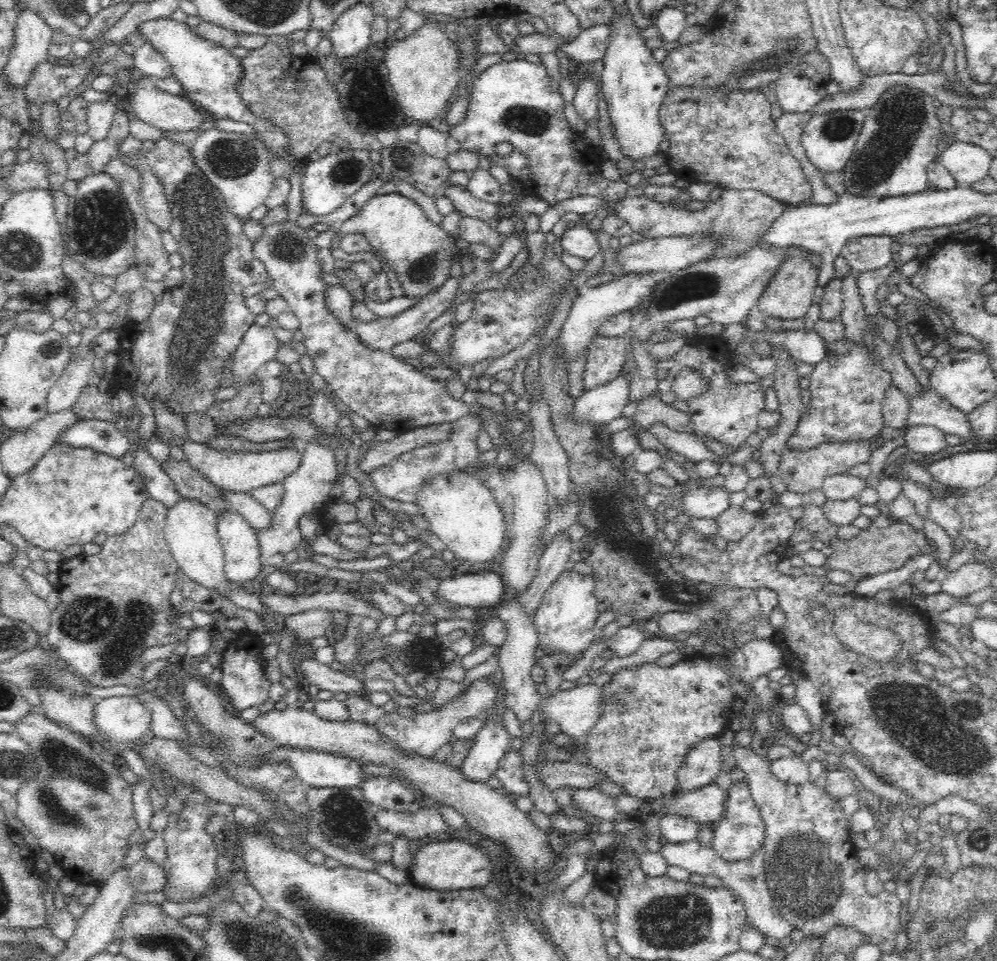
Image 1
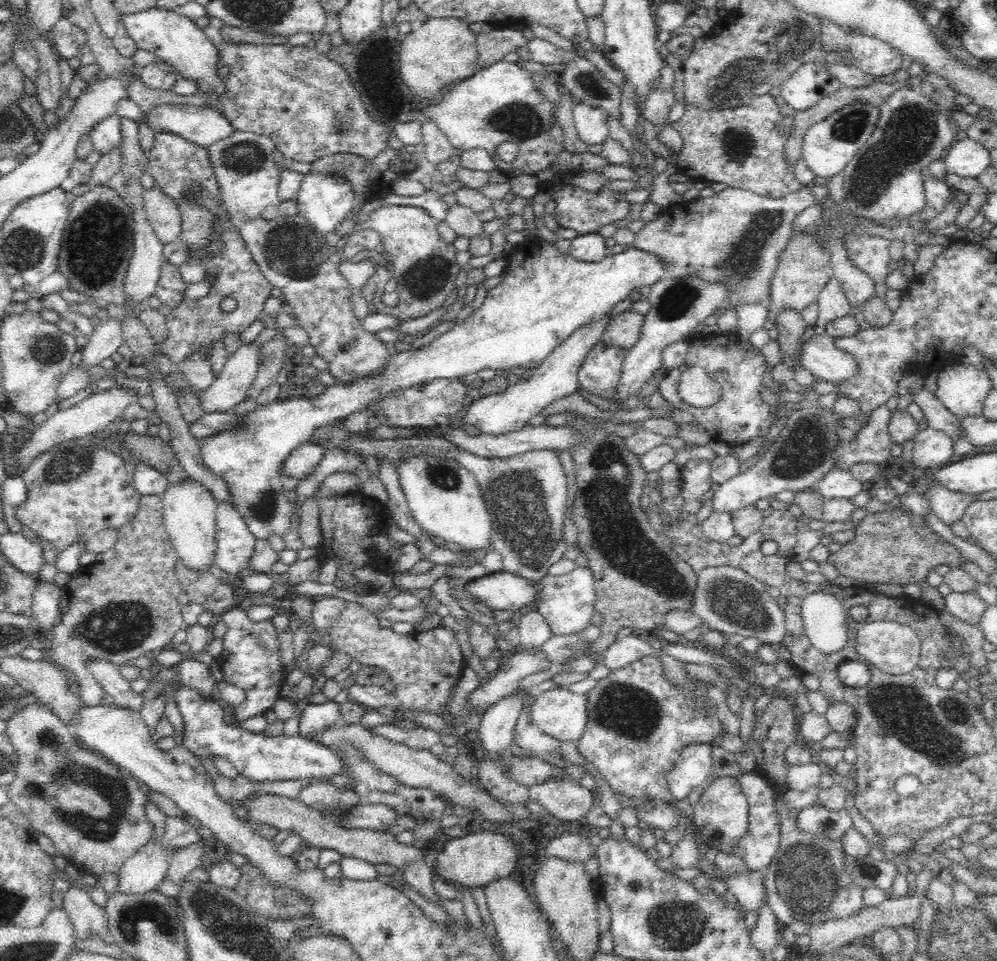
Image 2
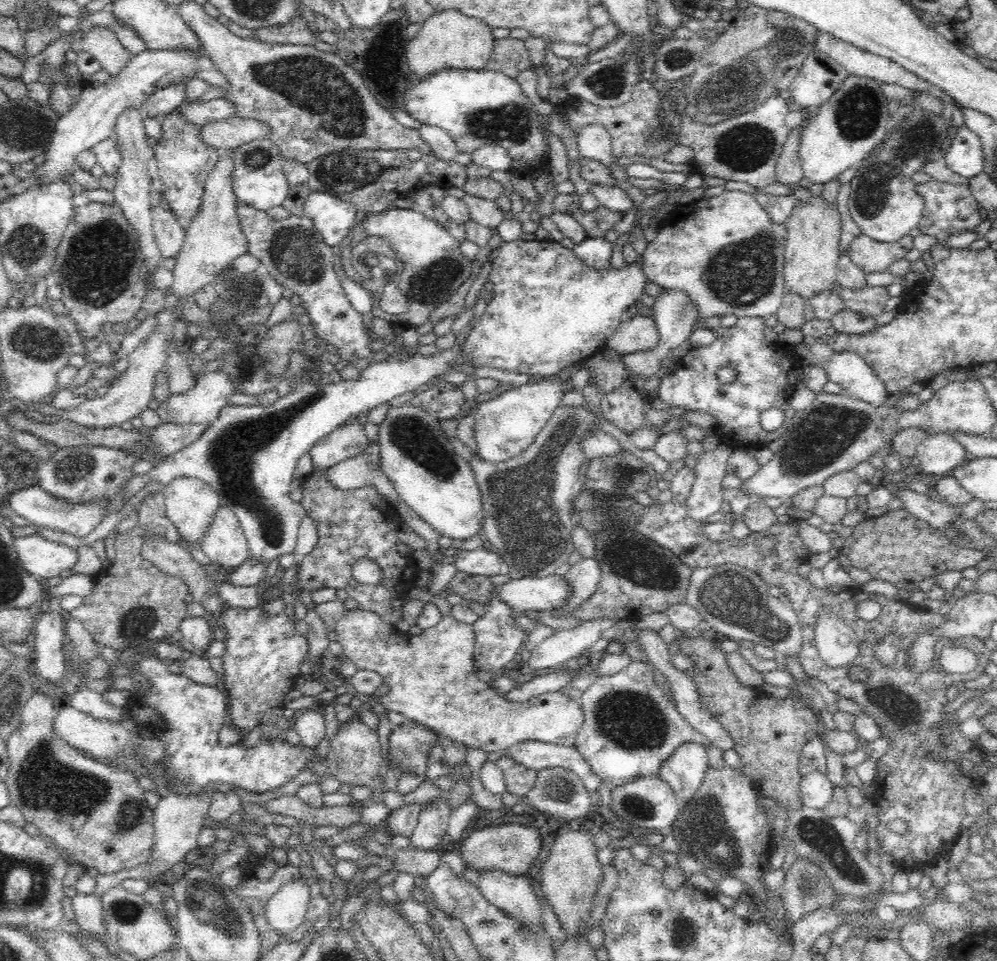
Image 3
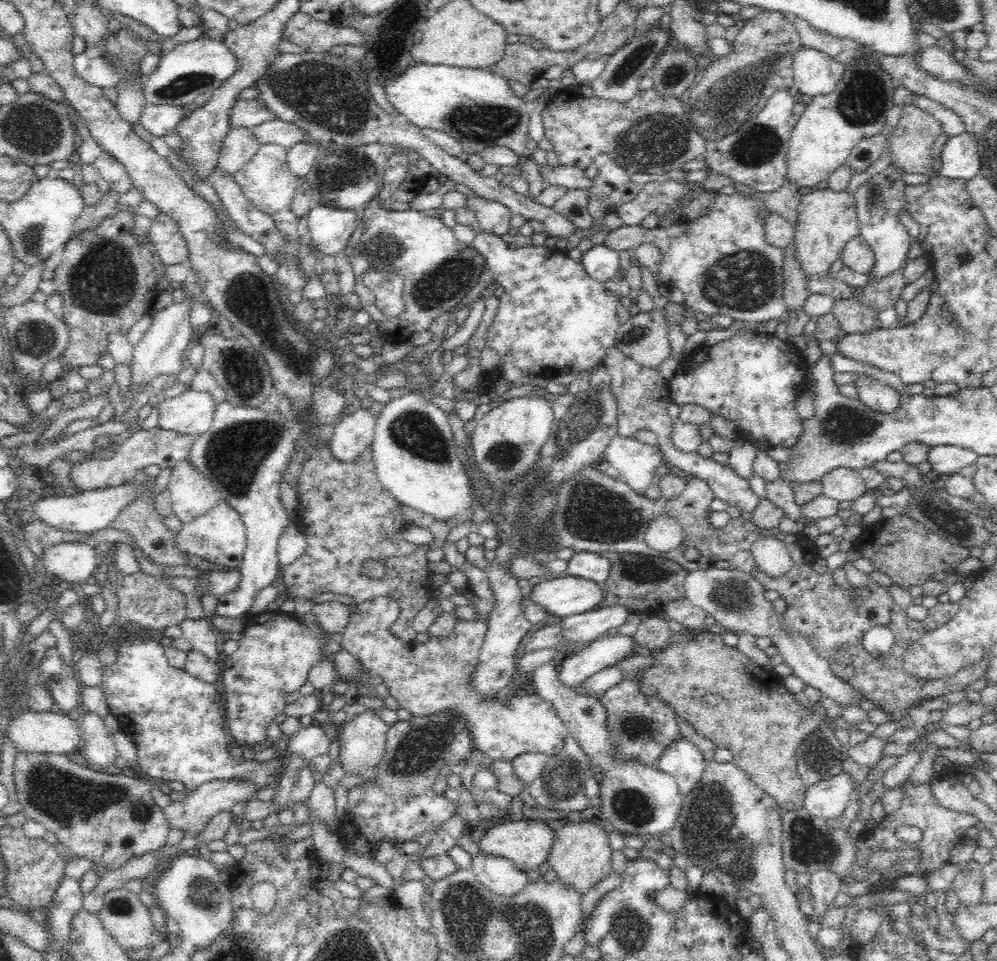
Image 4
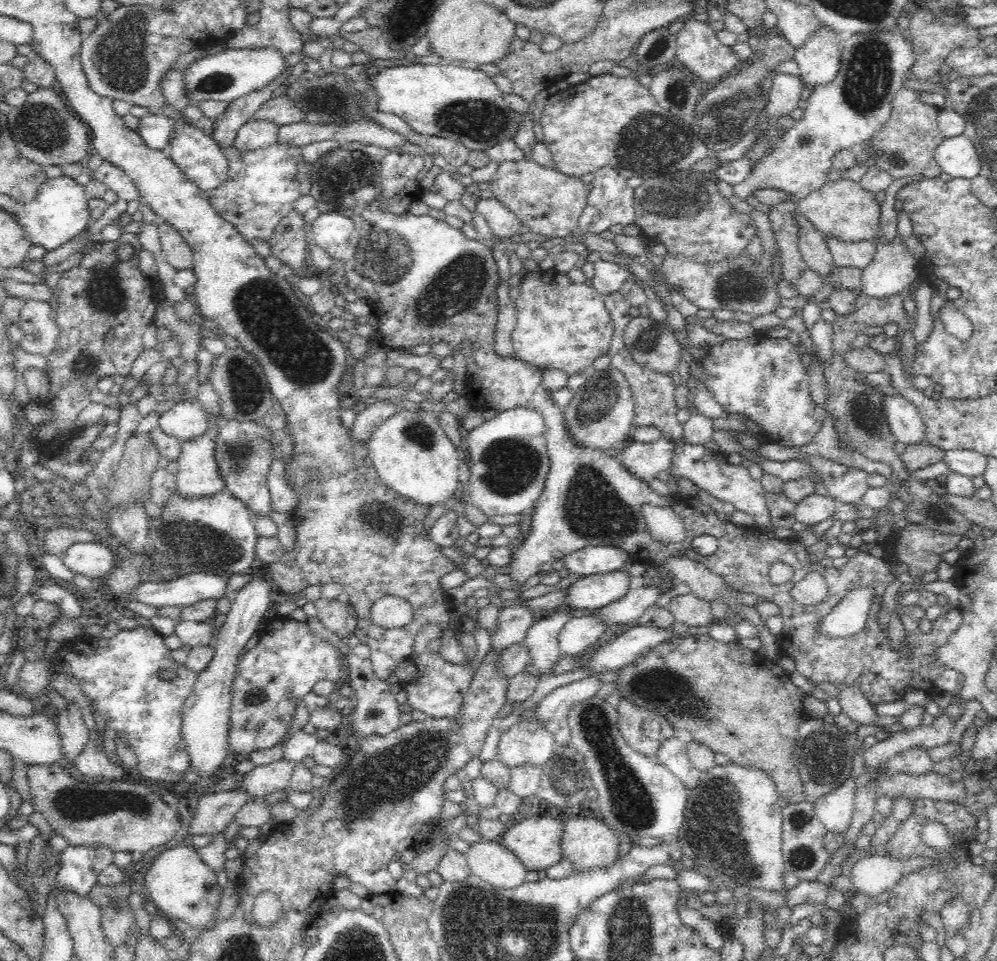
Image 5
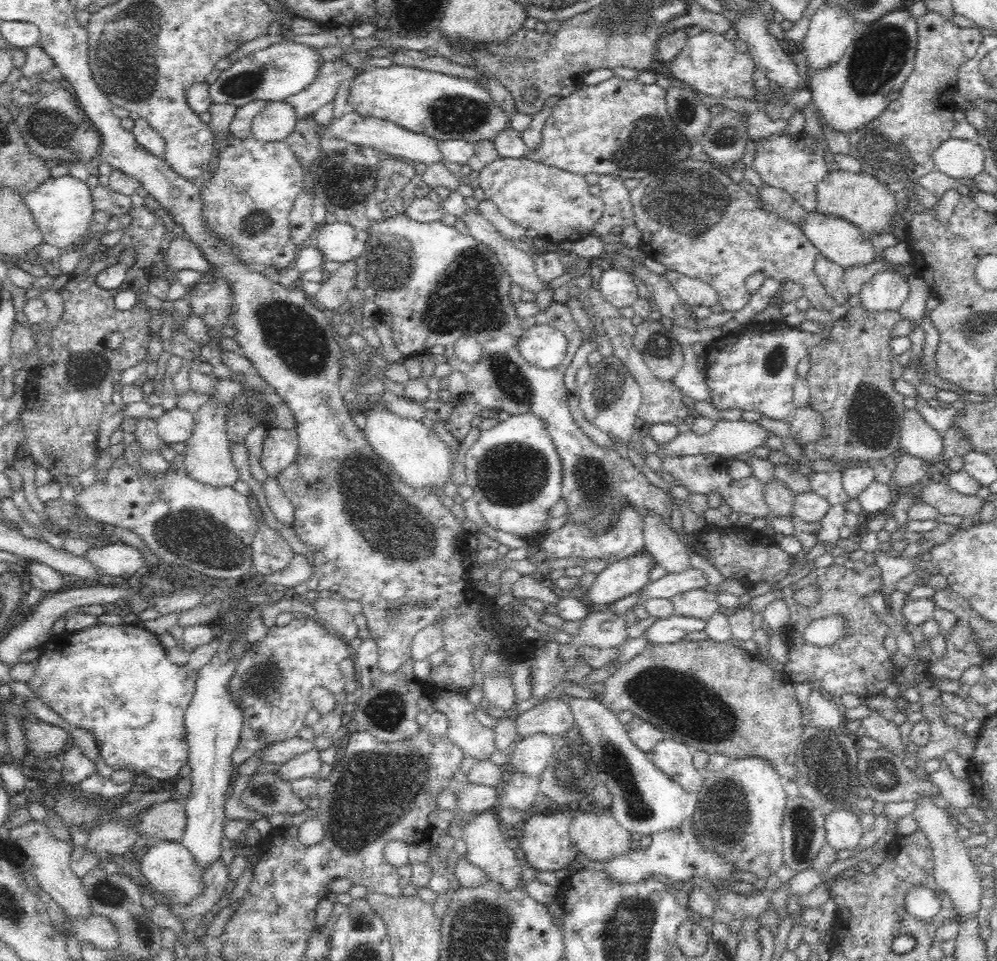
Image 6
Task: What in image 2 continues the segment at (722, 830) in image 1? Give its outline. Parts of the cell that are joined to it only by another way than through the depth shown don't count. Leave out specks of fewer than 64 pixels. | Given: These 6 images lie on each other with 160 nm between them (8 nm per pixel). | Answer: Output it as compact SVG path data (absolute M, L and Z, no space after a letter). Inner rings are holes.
M755 771L745 775L741 774L738 779L742 792L748 799L750 824L749 831L739 842L736 856L741 857L752 872L762 872L772 864L772 859L778 852L781 839L780 819L775 801L776 791L765 778L760 777L760 774L756 774Z

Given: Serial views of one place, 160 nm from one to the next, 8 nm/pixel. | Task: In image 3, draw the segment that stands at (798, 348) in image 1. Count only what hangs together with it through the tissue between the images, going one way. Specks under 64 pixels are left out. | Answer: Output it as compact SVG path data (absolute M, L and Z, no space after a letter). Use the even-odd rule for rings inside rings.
M834 353L825 366L832 382L840 384L847 395L875 407L888 404L890 392L875 372L856 353Z

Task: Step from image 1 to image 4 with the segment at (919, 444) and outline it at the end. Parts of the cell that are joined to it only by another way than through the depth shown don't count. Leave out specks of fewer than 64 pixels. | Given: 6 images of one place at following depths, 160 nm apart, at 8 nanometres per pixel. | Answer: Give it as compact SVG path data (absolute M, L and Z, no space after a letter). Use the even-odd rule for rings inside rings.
M955 446L931 447L928 462L933 470L950 476L960 473L966 466L972 466L979 456L972 450Z

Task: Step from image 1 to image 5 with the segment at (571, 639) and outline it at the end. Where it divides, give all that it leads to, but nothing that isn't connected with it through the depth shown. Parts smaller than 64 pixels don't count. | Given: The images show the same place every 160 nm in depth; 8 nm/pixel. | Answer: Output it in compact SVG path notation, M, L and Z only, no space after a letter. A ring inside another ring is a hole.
M586 546L580 550L574 550L562 558L564 567L571 574L589 575L608 573L614 570L621 570L629 561L633 560L631 554L617 546Z

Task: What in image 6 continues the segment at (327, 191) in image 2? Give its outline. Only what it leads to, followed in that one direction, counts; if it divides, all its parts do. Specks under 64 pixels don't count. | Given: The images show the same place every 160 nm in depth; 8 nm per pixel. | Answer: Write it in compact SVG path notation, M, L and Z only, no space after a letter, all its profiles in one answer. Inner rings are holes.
M324 223L320 225L317 234L318 249L324 261L332 260L342 265L354 259L352 248L356 233L350 223Z

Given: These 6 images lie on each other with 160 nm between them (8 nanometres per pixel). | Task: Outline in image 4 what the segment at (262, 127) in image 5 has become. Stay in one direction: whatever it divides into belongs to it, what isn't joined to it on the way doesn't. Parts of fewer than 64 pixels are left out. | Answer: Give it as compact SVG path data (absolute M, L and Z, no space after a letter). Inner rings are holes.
M231 128L222 146L222 154L218 160L218 170L230 175L247 164L261 148L262 143L248 128Z

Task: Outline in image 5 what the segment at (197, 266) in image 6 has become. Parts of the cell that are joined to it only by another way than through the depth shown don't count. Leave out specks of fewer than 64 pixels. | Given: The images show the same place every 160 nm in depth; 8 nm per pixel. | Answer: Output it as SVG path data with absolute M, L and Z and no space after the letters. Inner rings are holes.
M168 223L158 224L158 235L162 242L162 253L170 266L176 270L192 270L194 252L184 238Z

